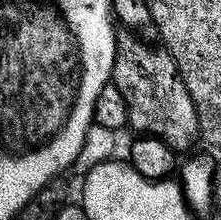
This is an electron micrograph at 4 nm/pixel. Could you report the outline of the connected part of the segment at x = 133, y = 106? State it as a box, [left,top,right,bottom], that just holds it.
[111,36,198,153]

